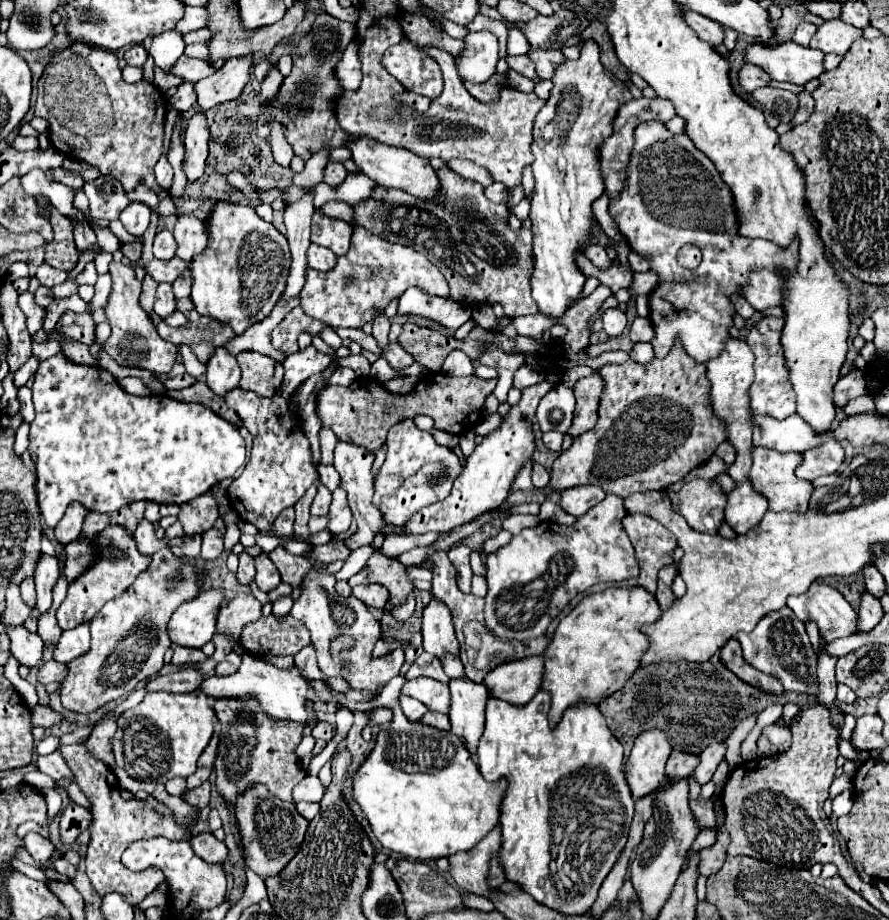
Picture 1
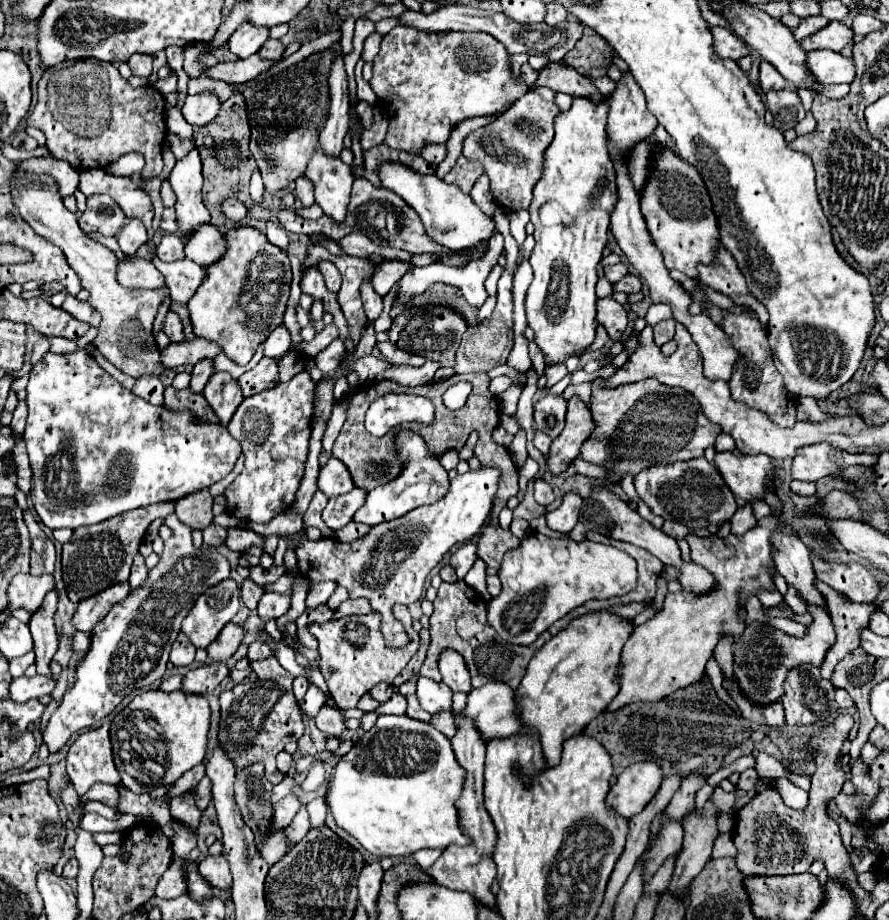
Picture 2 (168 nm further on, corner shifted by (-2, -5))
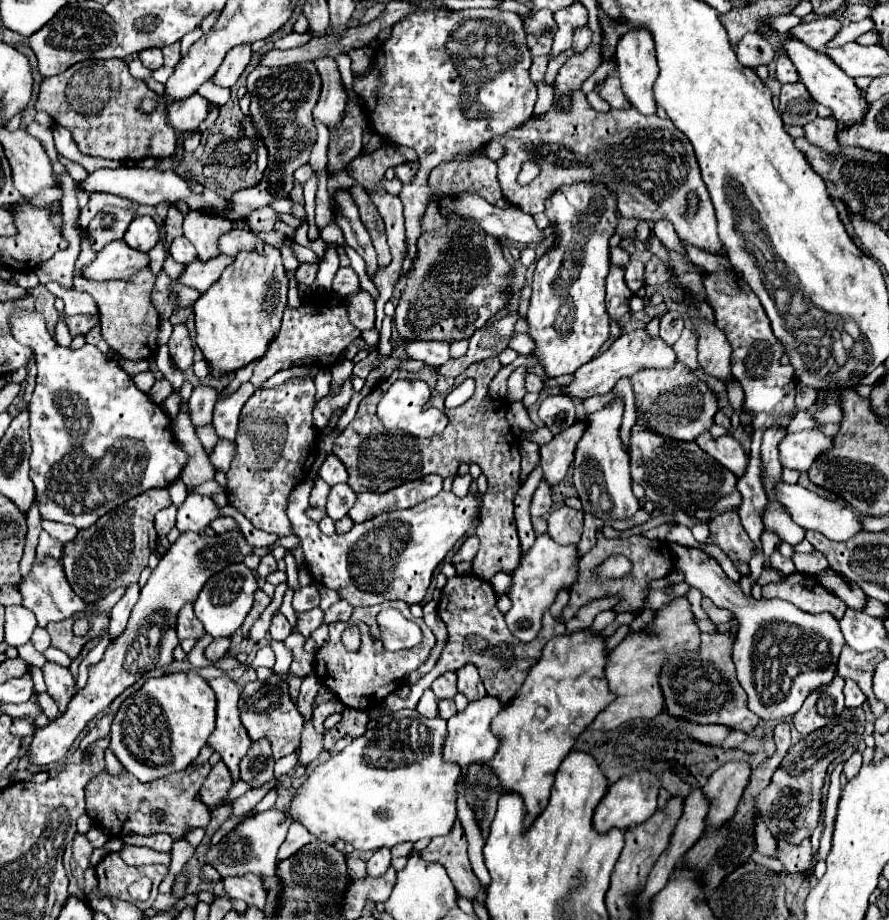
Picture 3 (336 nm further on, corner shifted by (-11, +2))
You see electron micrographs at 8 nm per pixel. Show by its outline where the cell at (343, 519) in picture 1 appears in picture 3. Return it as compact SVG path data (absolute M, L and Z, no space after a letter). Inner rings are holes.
M346 483L332 487L328 495L328 503L326 503L328 517L334 521L342 519L348 513L348 509L354 505L354 501L356 501L356 493L352 493L352 489Z

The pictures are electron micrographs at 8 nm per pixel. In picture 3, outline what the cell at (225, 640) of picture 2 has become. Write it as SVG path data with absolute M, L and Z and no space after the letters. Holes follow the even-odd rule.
M220 637L220 639L214 639L214 641L206 647L204 655L206 655L206 659L208 659L208 661L218 661L218 659L222 659L222 657L226 655L228 647L230 647L230 639Z

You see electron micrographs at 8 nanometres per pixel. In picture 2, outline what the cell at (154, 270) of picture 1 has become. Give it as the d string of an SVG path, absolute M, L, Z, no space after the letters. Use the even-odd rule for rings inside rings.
M127 256L123 262L119 262L117 280L121 282L121 286L125 286L129 290L165 288L163 274L153 266L153 262L141 260L141 258L129 258Z

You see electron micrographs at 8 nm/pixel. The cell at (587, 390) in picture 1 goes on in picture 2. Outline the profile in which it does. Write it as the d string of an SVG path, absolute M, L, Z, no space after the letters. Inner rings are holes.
M571 396L567 410L567 424L563 432L553 440L551 452L547 456L553 474L563 472L571 464L571 460L579 456L579 448L591 436L593 428L595 424L589 406L579 396Z

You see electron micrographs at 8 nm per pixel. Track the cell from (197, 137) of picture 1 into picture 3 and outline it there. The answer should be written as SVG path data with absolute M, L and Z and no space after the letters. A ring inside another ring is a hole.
M190 211L184 217L182 233L196 247L198 259L200 261L210 261L212 257L220 255L216 241L228 229L232 229L232 223L228 219L222 219L222 217L216 217L216 215L208 215L208 213Z

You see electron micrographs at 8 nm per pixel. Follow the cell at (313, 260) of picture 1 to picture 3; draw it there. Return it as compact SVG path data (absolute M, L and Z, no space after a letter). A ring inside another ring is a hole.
M344 267L344 269L338 269L334 281L332 281L332 291L338 295L338 297L348 297L348 295L354 295L358 293L362 287L360 287L360 279L358 275L352 271L352 267Z

